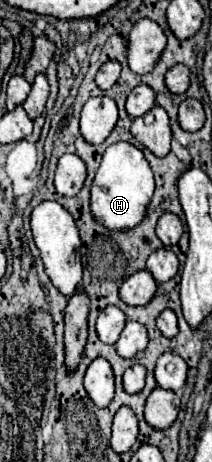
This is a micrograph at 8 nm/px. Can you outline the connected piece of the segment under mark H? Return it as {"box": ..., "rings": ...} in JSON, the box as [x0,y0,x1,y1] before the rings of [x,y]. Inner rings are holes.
{"box":[90,142,154,230],"rings":[[[116,142],[108,146],[90,190],[92,214],[96,216],[96,220],[100,220],[110,230],[134,228],[144,218],[152,194],[154,194],[154,176],[142,150],[138,150],[130,142]]]}

